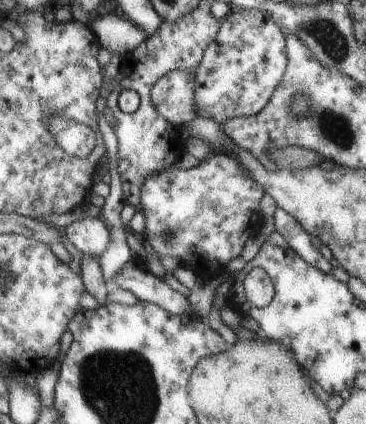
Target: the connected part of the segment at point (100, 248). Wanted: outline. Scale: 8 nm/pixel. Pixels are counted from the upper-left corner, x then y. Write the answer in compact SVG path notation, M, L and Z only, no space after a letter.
M81 217L65 227L66 239L82 254L97 258L108 249L110 231L101 219Z

